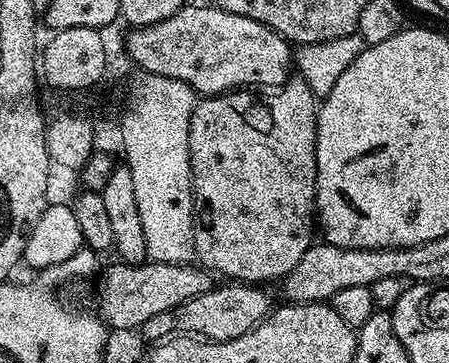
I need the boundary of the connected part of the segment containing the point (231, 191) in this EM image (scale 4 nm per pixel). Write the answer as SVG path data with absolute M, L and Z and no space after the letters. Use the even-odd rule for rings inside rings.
M299 76L293 77L283 86L271 92L257 92L252 88L229 90L226 94L204 96L197 101L194 112L190 116L190 172L192 173L192 197L194 199L194 248L199 265L213 275L225 274L225 279L235 280L240 284L269 284L282 280L306 256L306 252L314 245L314 215L316 212L316 112L318 98L310 87Z

